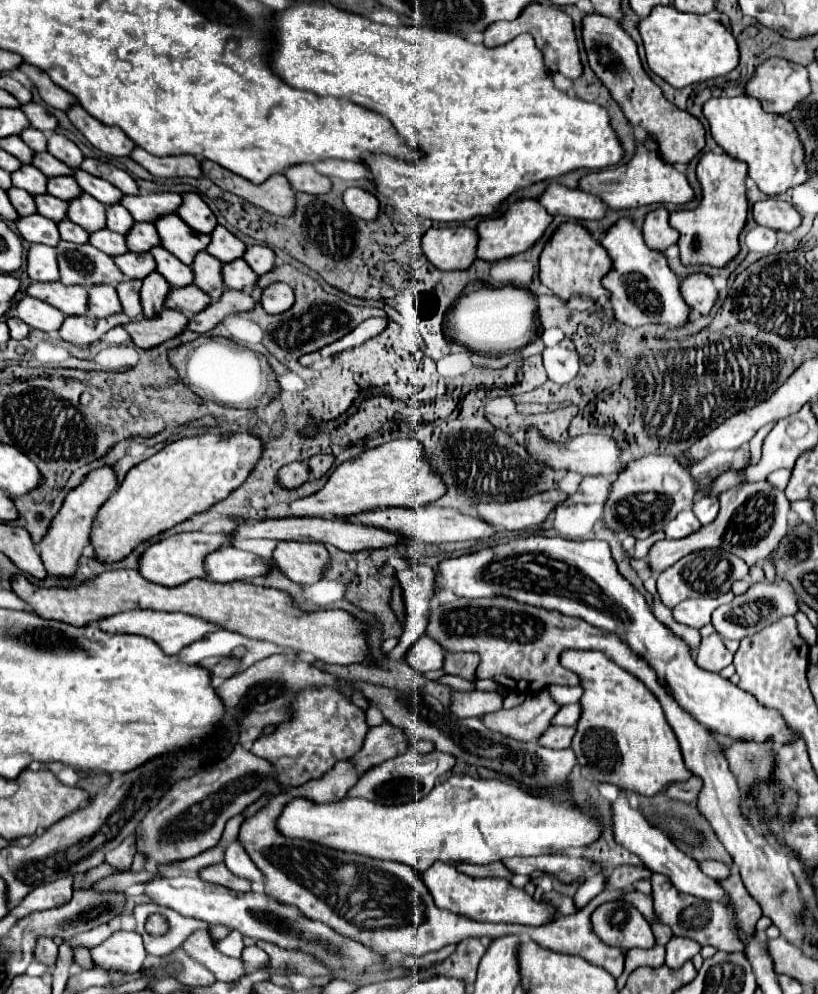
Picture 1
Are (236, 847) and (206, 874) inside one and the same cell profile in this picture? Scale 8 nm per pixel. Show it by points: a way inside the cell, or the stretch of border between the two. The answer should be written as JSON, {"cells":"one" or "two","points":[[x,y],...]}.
{"cells":"two","points":[[223,862],[234,875],[237,875],[238,877],[243,877],[244,879],[249,879],[253,884]]}

